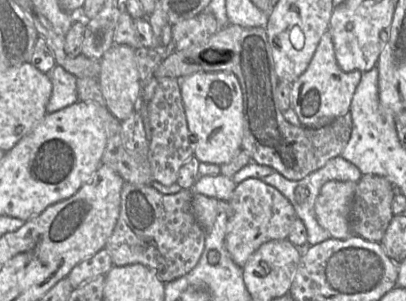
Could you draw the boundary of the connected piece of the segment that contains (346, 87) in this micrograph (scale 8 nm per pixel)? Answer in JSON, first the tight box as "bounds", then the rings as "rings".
{"bounds":[291,31,362,128],"rings":[[[330,31],[320,39],[314,56],[306,71],[291,84],[291,108],[298,115],[303,127],[319,128],[331,123],[339,116],[350,114],[353,95],[360,83],[362,72],[344,72],[337,64]]]}

